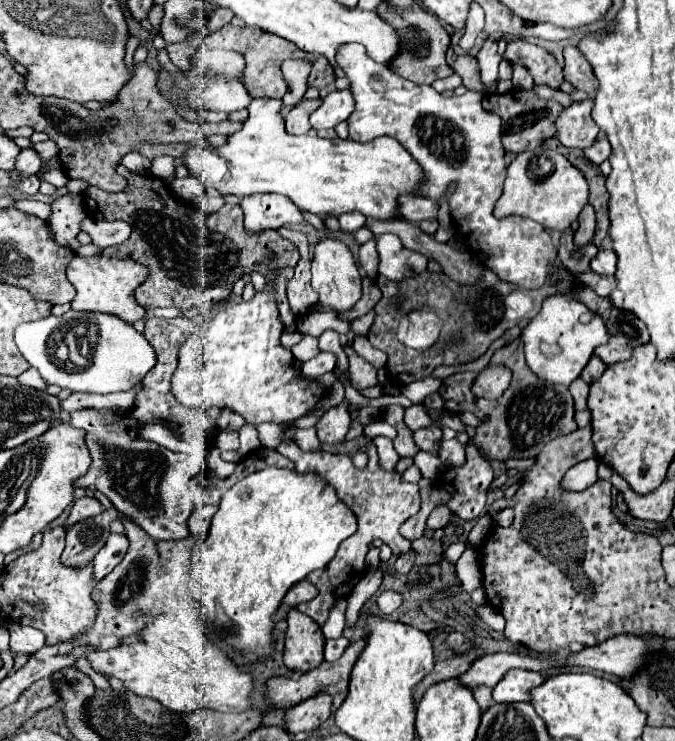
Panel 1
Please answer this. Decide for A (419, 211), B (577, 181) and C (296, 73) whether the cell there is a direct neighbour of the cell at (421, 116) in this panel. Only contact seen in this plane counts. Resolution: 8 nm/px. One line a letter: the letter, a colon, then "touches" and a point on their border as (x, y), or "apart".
A: touches (428, 197)
B: touches (515, 214)
C: apart

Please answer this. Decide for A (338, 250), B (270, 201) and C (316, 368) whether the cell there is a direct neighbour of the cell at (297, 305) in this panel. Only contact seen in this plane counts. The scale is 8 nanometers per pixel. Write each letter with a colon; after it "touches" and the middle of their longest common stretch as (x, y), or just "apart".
A: touches (311, 277)
B: touches (289, 226)
C: apart

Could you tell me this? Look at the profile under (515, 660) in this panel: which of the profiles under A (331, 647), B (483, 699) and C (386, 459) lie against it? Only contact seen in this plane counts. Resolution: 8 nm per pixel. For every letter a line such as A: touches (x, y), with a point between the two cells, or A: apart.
A: apart
B: touches (482, 686)
C: apart

